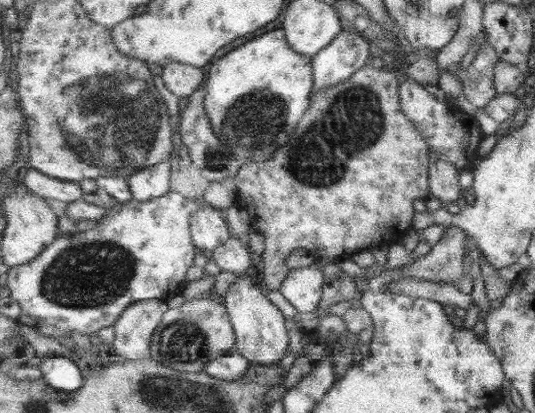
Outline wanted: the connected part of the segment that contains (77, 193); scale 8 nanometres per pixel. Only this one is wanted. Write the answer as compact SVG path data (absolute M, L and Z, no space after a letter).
M27 168L27 172L22 178L32 192L45 199L51 198L71 203L83 198L83 190L79 183L46 176L38 169Z

